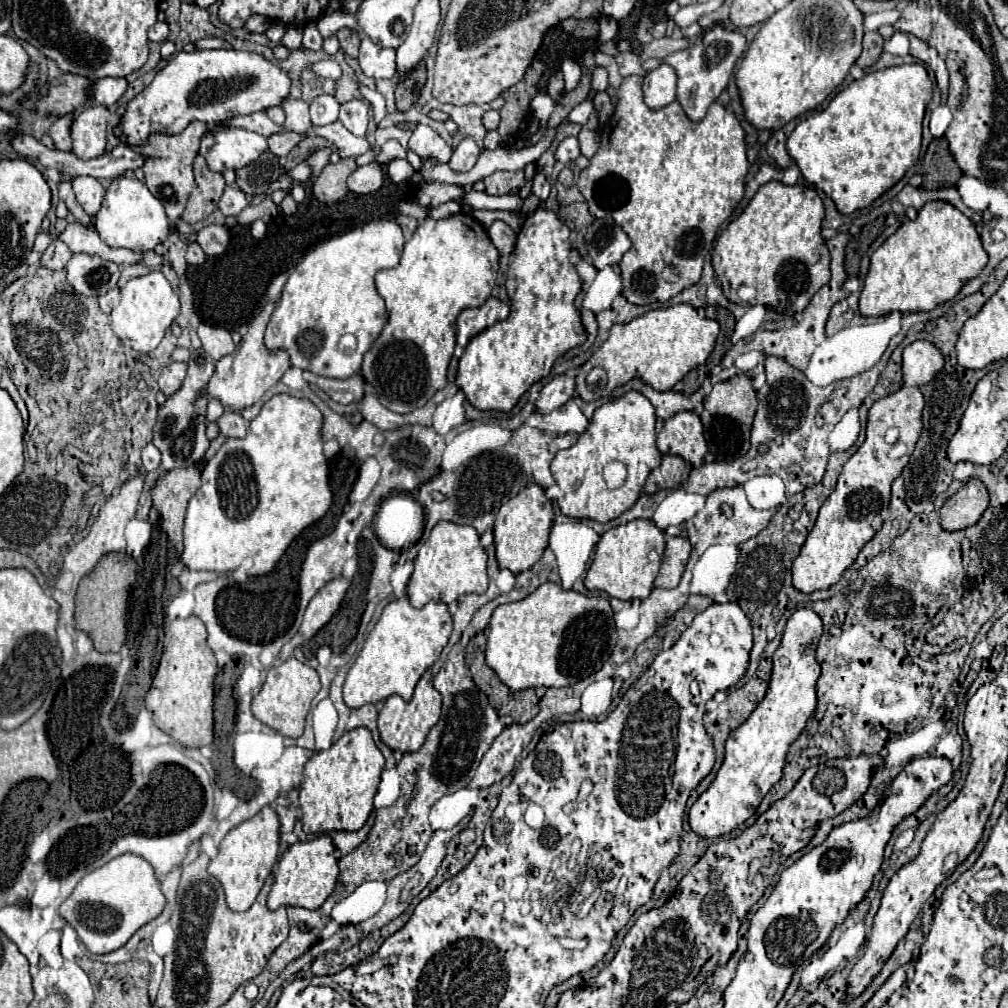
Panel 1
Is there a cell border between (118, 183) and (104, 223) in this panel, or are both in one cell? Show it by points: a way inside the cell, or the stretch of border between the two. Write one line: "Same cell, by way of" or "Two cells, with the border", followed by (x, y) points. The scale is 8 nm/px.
Same cell, by way of (124, 204)

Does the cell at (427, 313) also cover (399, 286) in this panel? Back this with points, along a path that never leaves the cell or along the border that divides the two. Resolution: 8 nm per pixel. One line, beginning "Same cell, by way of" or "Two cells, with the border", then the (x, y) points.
Same cell, by way of (406, 301)

